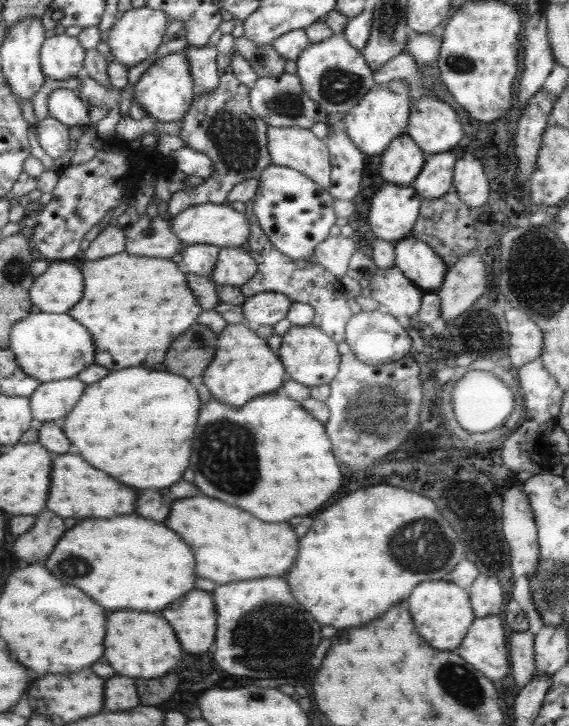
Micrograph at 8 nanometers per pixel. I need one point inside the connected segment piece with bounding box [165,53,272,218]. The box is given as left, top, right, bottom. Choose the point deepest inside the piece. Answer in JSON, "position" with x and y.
{"position":[222,125]}

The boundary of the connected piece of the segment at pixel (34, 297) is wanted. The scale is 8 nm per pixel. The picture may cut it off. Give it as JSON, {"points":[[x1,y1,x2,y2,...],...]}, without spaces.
{"points":[[50,261,48,270,34,280,30,300,45,313,67,313,84,292,84,278,78,266,68,261]]}

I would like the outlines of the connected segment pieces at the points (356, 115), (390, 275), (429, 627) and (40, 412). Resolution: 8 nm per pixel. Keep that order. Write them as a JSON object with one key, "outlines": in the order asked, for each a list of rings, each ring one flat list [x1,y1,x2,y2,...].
{"outlines":[[[392,80,386,84,376,84,343,116,346,123,345,134,360,149,360,153,368,156,382,155,392,140,407,133,410,108,410,88,404,82]],[[395,266,379,270,369,281,370,296,392,316,406,316,415,320,422,304,424,291,418,288]],[[444,580,418,584,408,598,408,608,414,618,416,632,420,632,420,636,438,650,458,648,475,620,468,591]],[[76,377,40,383,29,398,35,422,48,422,68,416,81,394,84,394,86,386,84,381]]]}

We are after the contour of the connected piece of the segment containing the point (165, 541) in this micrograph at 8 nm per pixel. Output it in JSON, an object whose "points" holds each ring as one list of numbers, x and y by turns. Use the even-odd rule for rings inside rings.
{"points":[[138,514,130,516,116,516,110,520,82,520,80,524,72,526,56,544,56,550,52,556,44,562,44,566,62,580,64,584,74,586,90,586,82,588,90,598,100,602,104,608,112,610,138,610,138,612,156,612,164,610,168,604,174,602,176,596,184,596,186,592,196,588,196,558,192,556,192,550,184,544,184,540,172,532,168,526,146,520],[62,558,66,566,76,568,64,568,64,570,76,570,76,572,62,572]]}

